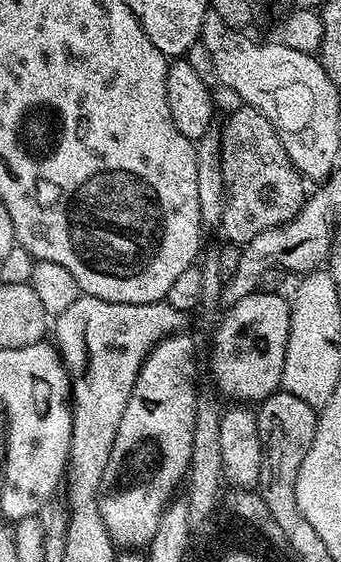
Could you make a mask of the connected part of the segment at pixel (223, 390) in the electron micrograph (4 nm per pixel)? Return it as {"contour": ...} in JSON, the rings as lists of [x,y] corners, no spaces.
{"contour":[[[282,293],[250,294],[245,296],[245,300],[237,300],[237,304],[226,307],[225,313],[218,319],[220,322],[215,330],[215,343],[211,346],[211,376],[209,378],[224,399],[234,400],[239,404],[258,404],[282,387],[285,352],[289,344],[289,328],[291,327],[291,304],[286,297],[284,299],[283,297]]]}

